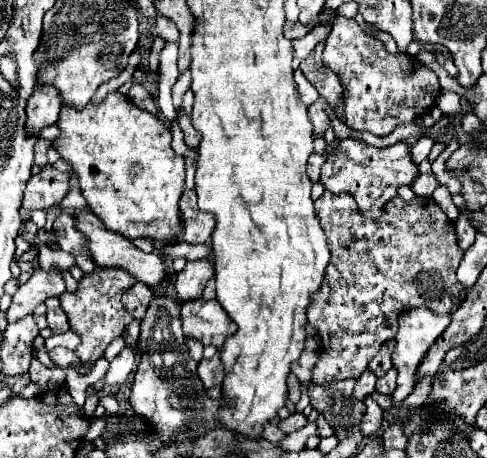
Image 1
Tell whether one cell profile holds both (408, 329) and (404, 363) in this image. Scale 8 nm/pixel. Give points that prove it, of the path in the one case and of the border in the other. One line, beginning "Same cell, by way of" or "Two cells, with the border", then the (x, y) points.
Same cell, by way of (413, 347)

